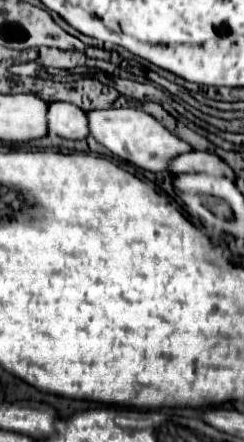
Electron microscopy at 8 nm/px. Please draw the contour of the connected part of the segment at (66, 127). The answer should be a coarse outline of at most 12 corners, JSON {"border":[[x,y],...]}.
{"border":[[69,102],[47,106],[49,136],[83,140],[85,112]]}

